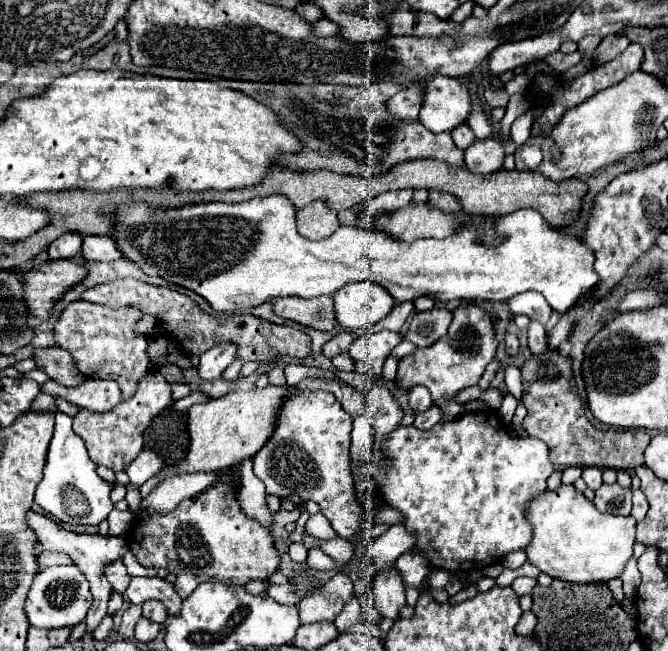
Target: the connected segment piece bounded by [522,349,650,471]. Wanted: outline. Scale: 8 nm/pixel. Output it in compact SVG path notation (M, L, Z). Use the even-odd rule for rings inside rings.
M546 349L540 357L530 357L522 367L524 381L524 405L528 415L524 429L530 437L542 439L550 447L550 461L558 467L612 467L612 469L636 469L644 463L644 449L650 443L646 431L600 431L590 425L584 415L580 397L576 395L570 359L556 349Z

